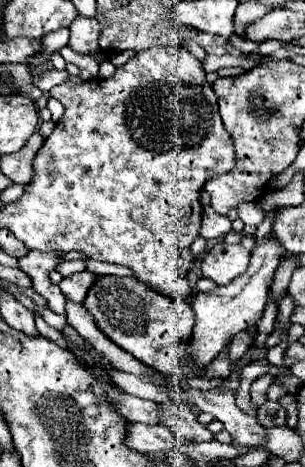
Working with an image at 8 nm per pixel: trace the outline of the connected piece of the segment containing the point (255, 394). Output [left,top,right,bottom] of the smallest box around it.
[251,373,273,405]

